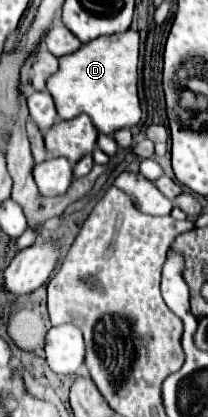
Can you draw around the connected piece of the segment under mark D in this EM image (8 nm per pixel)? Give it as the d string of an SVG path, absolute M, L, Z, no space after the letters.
M123 31L107 37L97 37L81 45L75 53L59 59L59 69L47 79L61 119L71 119L87 113L97 125L99 133L115 133L123 127L133 127L141 119L141 105L137 97L137 63L139 63L139 33Z

